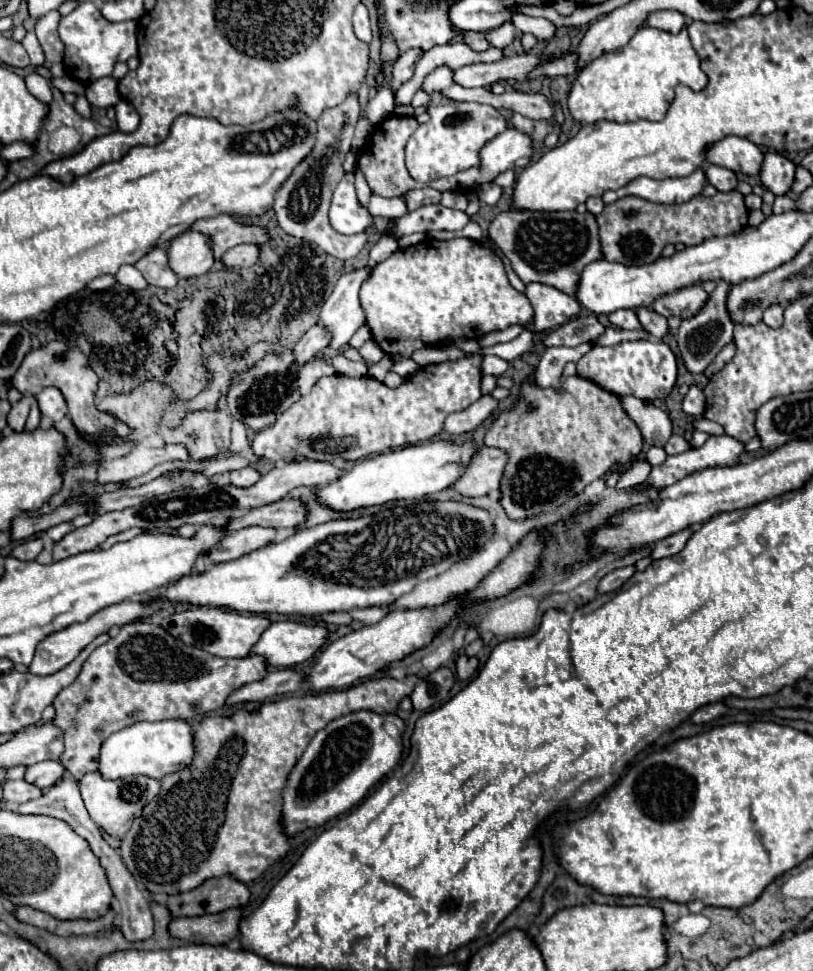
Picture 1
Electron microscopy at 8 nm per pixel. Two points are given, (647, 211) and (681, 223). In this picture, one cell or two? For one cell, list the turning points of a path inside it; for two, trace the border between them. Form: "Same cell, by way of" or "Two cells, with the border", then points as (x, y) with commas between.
Same cell, by way of (662, 213)

